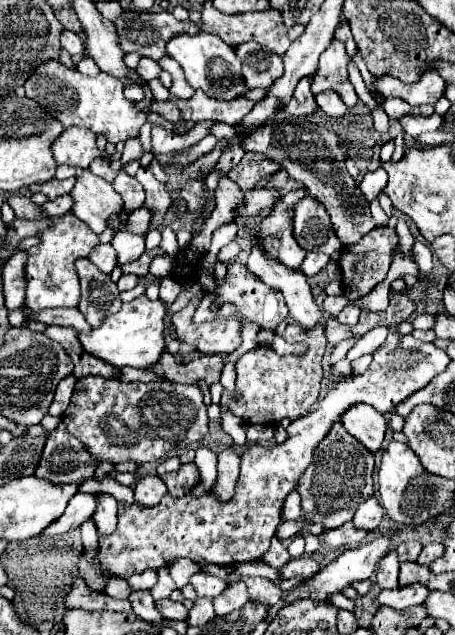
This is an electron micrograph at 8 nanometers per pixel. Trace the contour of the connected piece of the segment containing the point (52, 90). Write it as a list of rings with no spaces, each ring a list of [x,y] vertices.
[[[55,59],[41,63],[23,87],[25,95],[35,99],[43,109],[47,109],[55,119],[59,119],[63,127],[79,125],[91,129],[97,135],[103,133],[107,141],[115,145],[119,141],[127,141],[129,137],[137,137],[141,125],[147,121],[147,113],[137,111],[135,103],[125,99],[123,83],[119,79],[113,79],[105,73],[87,77],[77,69],[69,69]]]

